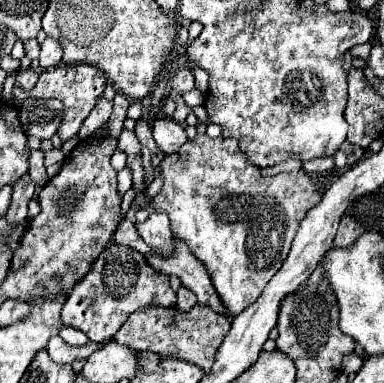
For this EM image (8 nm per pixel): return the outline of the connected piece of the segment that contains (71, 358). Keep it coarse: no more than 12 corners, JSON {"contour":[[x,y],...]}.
{"contour":[[59,336],[49,340],[47,352],[57,364],[73,364],[93,354],[99,344],[87,342],[79,350]]}

